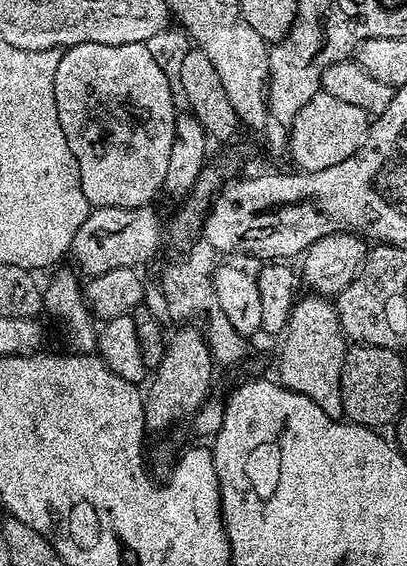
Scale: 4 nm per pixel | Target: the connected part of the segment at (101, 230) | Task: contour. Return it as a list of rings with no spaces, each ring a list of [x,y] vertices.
[[[148,204],[137,208],[105,208],[92,209],[87,215],[85,224],[77,228],[77,236],[73,236],[69,254],[87,276],[113,272],[113,268],[139,268],[159,250],[163,242],[163,222],[155,211],[154,205]]]

